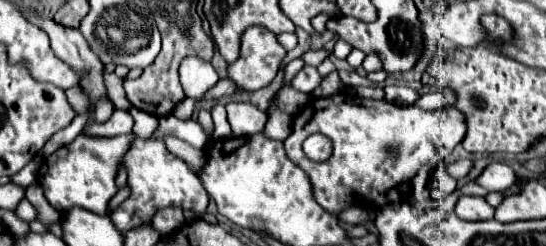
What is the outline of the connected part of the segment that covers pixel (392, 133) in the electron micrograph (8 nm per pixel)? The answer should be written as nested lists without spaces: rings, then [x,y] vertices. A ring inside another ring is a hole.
[[[335,93],[331,97],[313,99],[301,109],[293,119],[293,133],[285,141],[285,153],[307,173],[315,201],[325,211],[339,213],[349,207],[347,203],[353,197],[371,201],[377,207],[389,203],[389,195],[411,181],[421,167],[435,169],[445,161],[465,139],[465,133],[467,119],[455,105],[425,111],[417,105],[399,107],[389,101],[363,99],[353,93]],[[313,133],[321,133],[333,143],[333,153],[325,163],[307,159],[301,149],[301,143]],[[411,145],[425,145],[425,149],[413,149]],[[387,147],[395,147],[395,155],[387,153]]]

